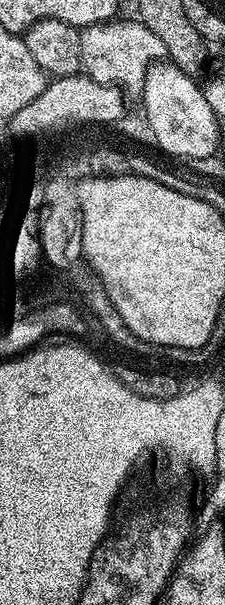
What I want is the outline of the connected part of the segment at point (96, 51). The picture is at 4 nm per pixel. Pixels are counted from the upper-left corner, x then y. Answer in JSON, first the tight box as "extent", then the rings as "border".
{"extent":[79,18,167,93],"border":[[[116,18],[105,24],[93,24],[79,33],[81,38],[82,71],[93,82],[112,85],[124,93],[142,93],[143,83],[147,78],[147,71],[151,65],[162,61],[167,56],[165,42],[153,34],[138,19],[122,20]]]}

